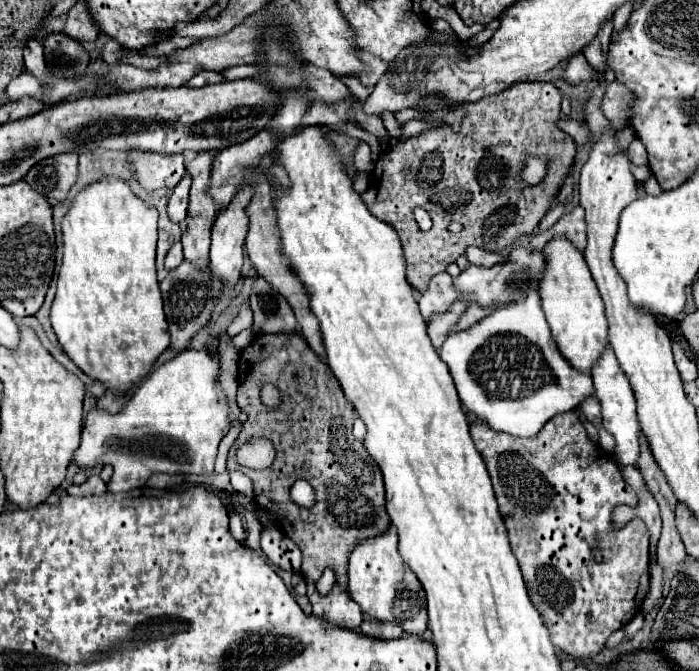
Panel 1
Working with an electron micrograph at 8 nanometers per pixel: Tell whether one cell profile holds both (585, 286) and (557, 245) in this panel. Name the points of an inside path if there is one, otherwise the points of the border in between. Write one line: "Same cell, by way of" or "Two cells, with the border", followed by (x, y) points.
Same cell, by way of (574, 257)

